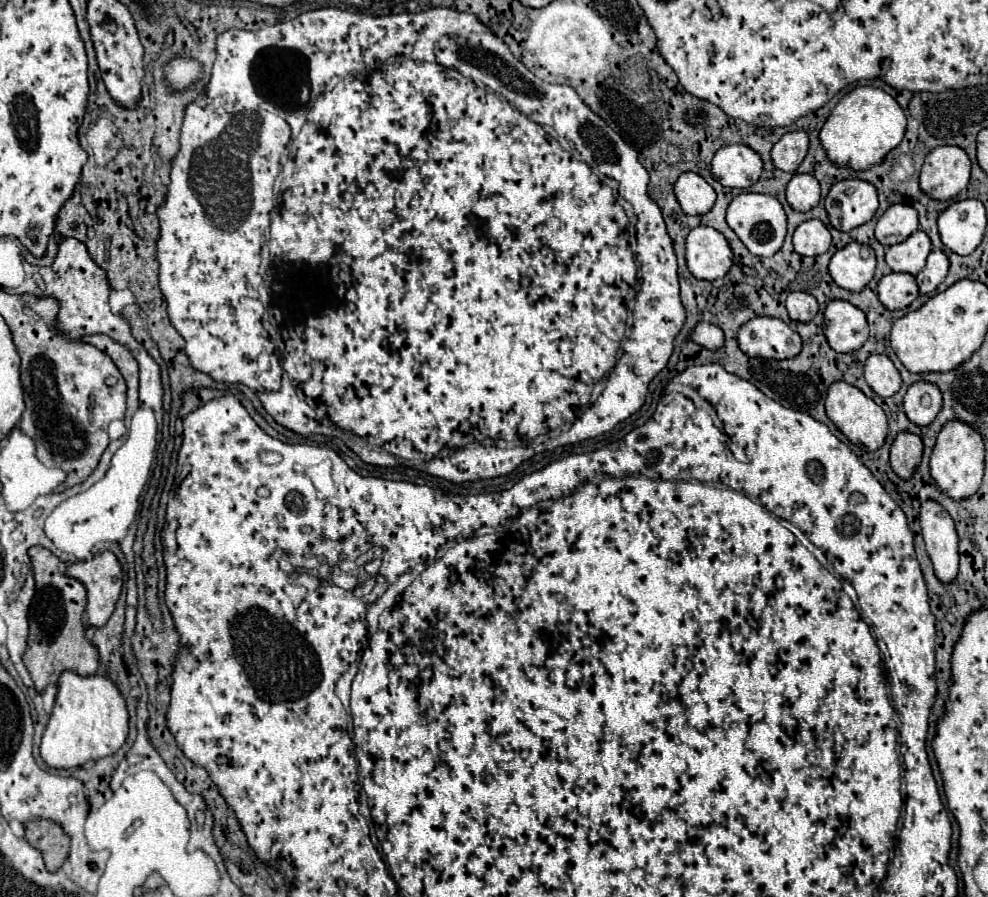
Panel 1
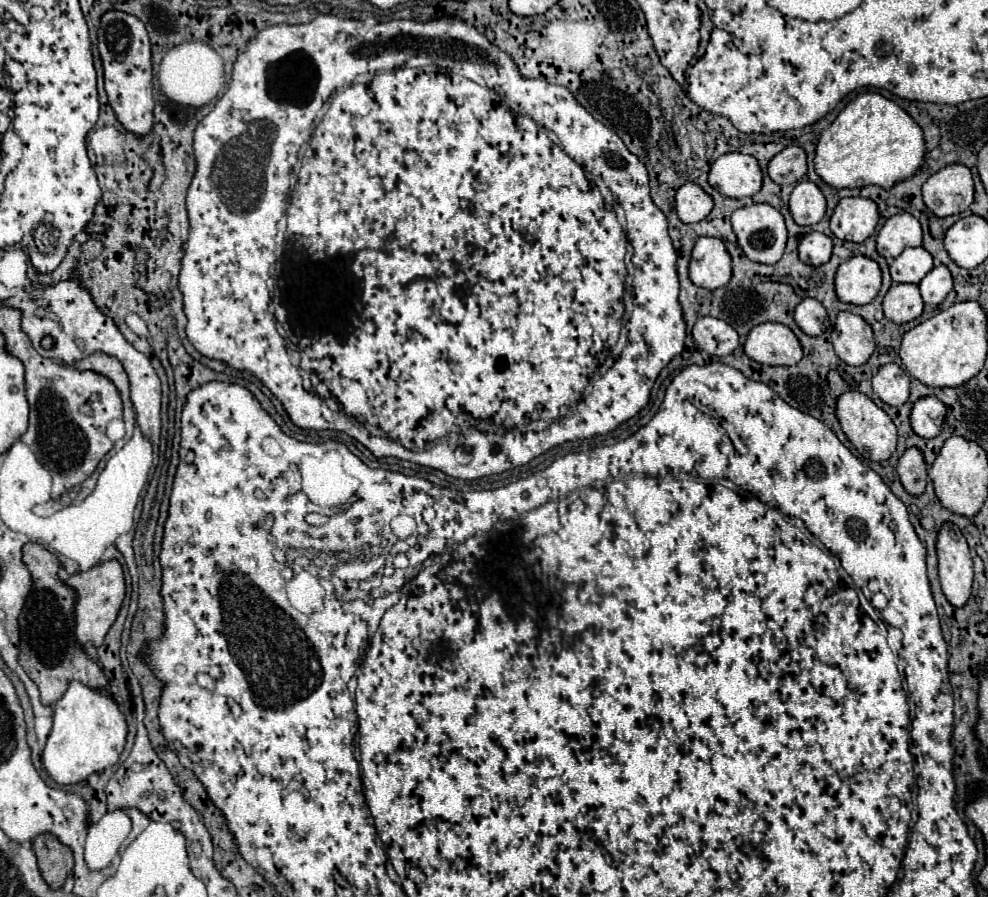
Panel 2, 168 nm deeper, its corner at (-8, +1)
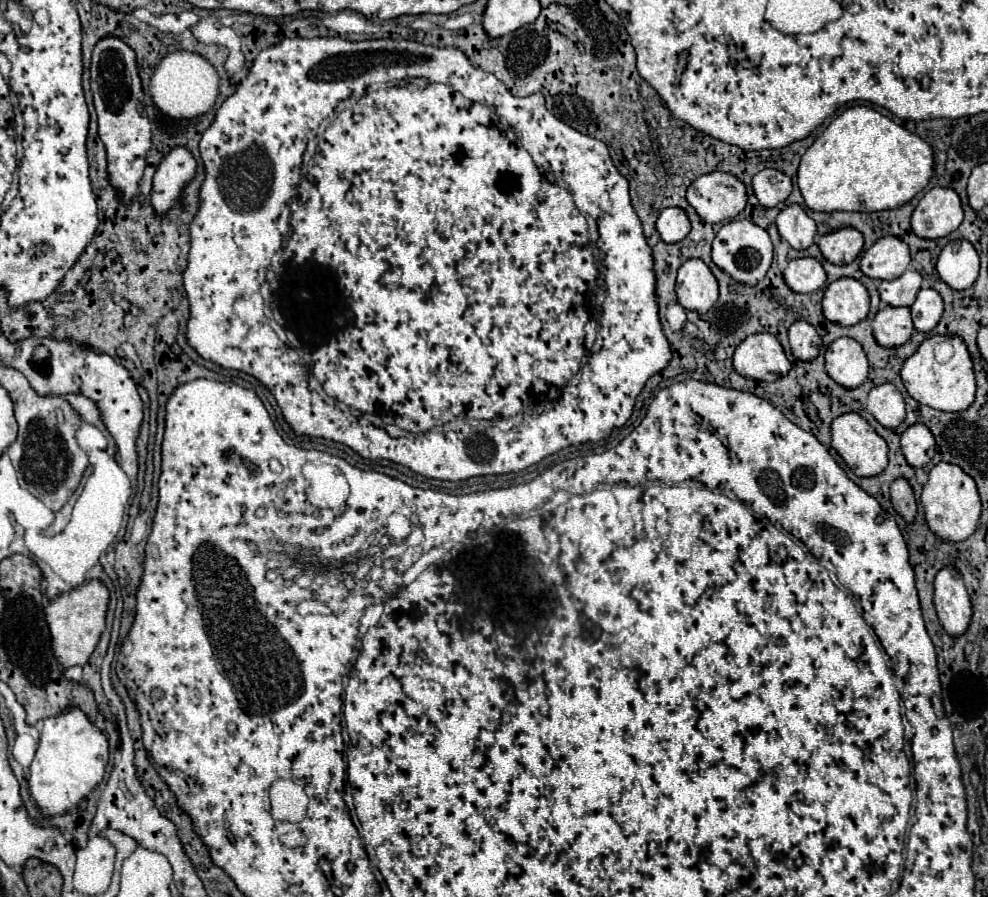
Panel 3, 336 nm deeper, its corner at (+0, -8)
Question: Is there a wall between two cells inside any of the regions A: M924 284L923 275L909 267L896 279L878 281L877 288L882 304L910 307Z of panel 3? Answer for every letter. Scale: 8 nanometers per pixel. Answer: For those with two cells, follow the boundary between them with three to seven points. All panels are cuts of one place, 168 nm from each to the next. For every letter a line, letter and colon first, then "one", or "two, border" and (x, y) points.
A: one

